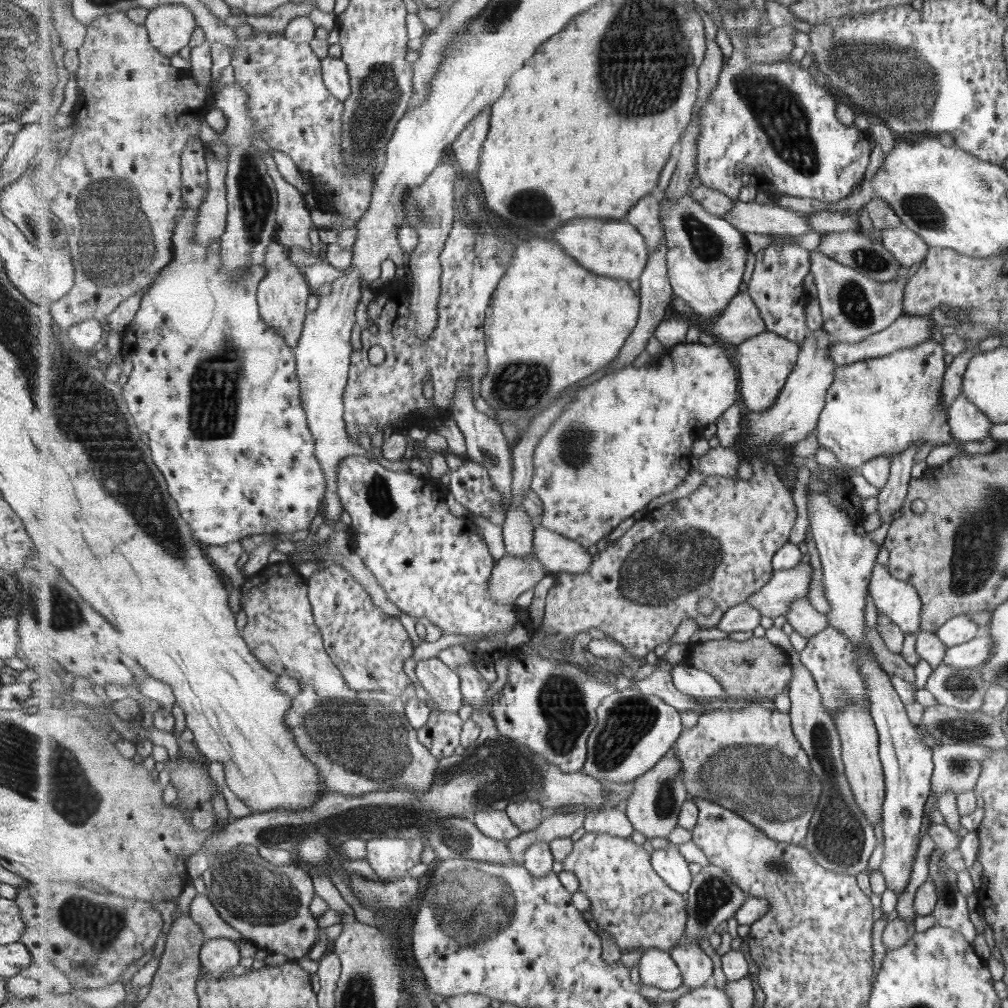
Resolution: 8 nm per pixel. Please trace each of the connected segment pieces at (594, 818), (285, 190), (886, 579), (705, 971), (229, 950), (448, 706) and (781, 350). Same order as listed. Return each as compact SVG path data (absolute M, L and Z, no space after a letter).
M601 809L589 811L584 824L585 832L599 832L629 838L635 832L633 823L624 809Z
M263 149L268 172L278 190L278 221L275 230L275 240L287 248L311 248L311 229L313 218L307 210L304 194L299 192L293 184L289 184L271 156L270 150Z
M877 564L869 586L870 596L878 611L896 625L901 632L911 634L919 624L919 595L910 583L894 578L883 565Z
M683 936L670 953L682 970L686 986L697 989L712 983L713 960L695 942Z
M227 938L206 939L200 952L204 970L216 975L235 968L241 957L238 942Z
M439 658L421 660L416 663L416 678L431 696L429 704L447 712L457 713L463 706L462 678Z
M765 331L738 345L738 372L741 373L740 394L751 412L765 412L773 408L779 393L798 364L802 344L780 334Z

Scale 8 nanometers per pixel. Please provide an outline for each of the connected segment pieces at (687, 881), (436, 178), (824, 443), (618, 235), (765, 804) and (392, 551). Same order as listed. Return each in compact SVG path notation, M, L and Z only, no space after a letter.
M669 843L669 847L653 851L651 862L659 876L662 876L675 892L685 894L694 884L689 862L683 858L678 846Z
M449 158L423 182L421 186L411 189L406 195L406 222L414 226L419 233L419 248L409 254L409 268L413 274L411 283L412 311L417 319L416 331L419 339L430 339L438 323L438 304L442 293L441 253L446 246L450 233L454 229L456 216L455 189L459 176L457 160Z
M931 338L926 341L920 342L915 346L909 348L902 348L892 352L891 354L882 356L881 358L860 360L853 364L846 365L845 367L838 367L837 374L835 374L835 382L831 385L829 392L826 396L826 405L824 406L823 412L820 414L818 422L817 436L820 442L820 446L832 451L837 460L841 464L846 465L849 469L861 470L862 466L877 457L887 457L889 460L893 456L897 456L911 445L922 444L939 444L939 442L948 443L951 434L950 426L947 426L948 416L946 414L947 406L942 406L942 395L941 386L943 384L943 370L945 368L945 362L943 362L943 352L941 352L941 344L937 344L936 341Z
M575 218L575 222L567 222L565 232L557 232L555 239L567 254L579 258L583 266L614 279L640 278L650 260L646 239L627 219Z
M747 706L743 709L721 709L713 710L712 713L705 713L700 715L698 722L692 728L685 729L678 741L674 744L674 751L678 754L678 758L682 762L682 777L686 783L690 798L705 798L723 805L732 811L739 813L743 818L746 818L749 822L758 826L769 838L775 839L779 842L790 842L791 844L803 844L806 840L806 836L810 830L810 824L814 817L815 811L819 808L819 801L822 794L822 779L819 778L819 774L815 774L813 763L811 762L810 755L802 747L799 739L794 734L794 727L792 726L792 720L789 713L783 714L777 710L771 710L770 708L763 708L762 706Z
M351 455L347 457L341 465L338 466L338 493L342 499L342 503L348 514L351 516L351 532L355 539L356 553L366 562L366 565L373 571L375 577L379 580L379 584L387 591L387 595L395 605L403 611L408 613L413 618L424 617L428 619L433 625L442 630L442 634L463 634L463 636L486 636L487 640L478 641L478 645L485 645L488 642L506 643L507 638L511 636L511 632L521 624L521 616L519 616L519 607L515 604L495 604L489 596L489 583L491 583L491 576L493 574L496 558L491 554L490 547L487 546L486 540L477 531L480 527L473 522L471 518L467 520L464 517L453 516L449 511L449 506L443 498L441 492L435 492L433 484L427 480L421 480L412 473L404 471L393 472L381 464L375 463L365 456Z

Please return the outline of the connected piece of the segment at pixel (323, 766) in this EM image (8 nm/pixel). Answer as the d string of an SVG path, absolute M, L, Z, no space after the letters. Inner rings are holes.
M285 557L273 558L260 573L240 587L241 606L248 618L248 623L242 630L247 645L263 666L278 676L286 674L294 678L301 686L301 691L287 714L287 727L293 730L292 733L304 754L318 766L327 792L359 797L385 788L430 791L440 759L433 756L425 745L419 744L417 729L406 716L405 702L402 702L401 696L376 690L376 699L375 690L360 691L349 686L342 670L327 653L322 630L315 622L308 579L297 573L297 566L298 563L293 565L293 562Z

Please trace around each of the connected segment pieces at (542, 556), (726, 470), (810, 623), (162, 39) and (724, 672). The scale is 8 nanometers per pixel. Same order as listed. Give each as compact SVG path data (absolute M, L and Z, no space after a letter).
M537 524L533 553L549 572L586 573L594 563L594 556L580 542L557 534Z
M723 445L710 447L704 455L692 458L693 469L707 477L717 475L736 478L739 462L741 462L741 454L738 450Z
M799 598L791 604L791 610L786 616L787 622L793 626L795 632L810 639L819 632L826 630L829 625L829 618L821 614L808 598Z
M163 4L154 8L145 25L152 45L168 57L189 45L200 30L194 11L184 4Z
M752 636L743 642L720 639L697 643L692 648L688 664L714 675L731 696L738 697L761 693L773 698L789 688L794 675L789 656L767 636Z

